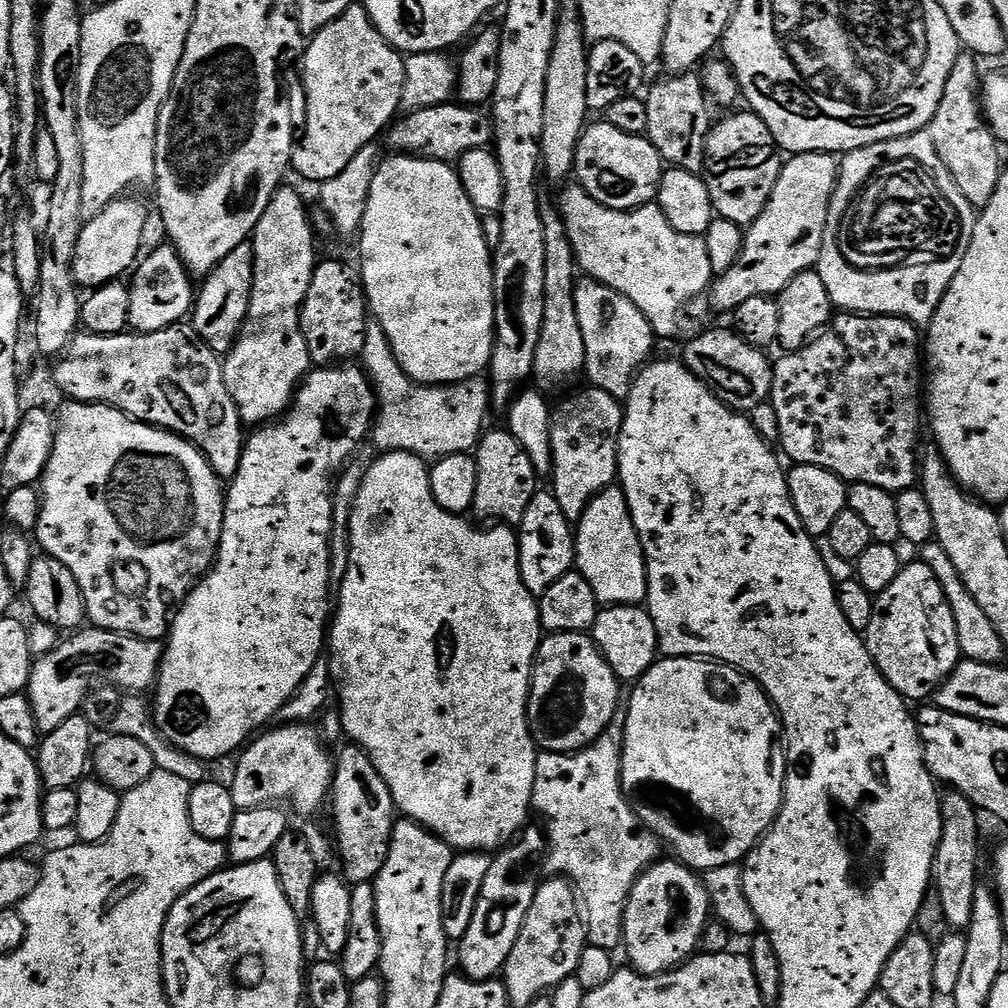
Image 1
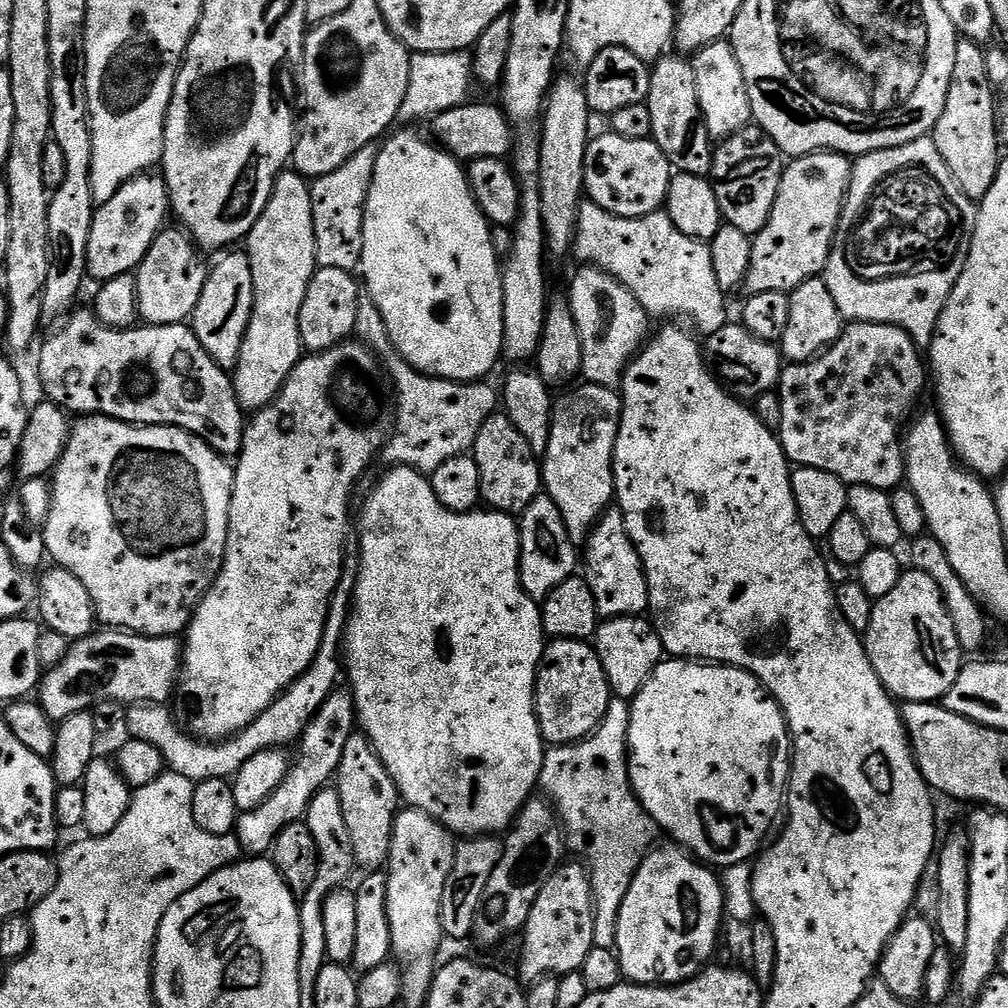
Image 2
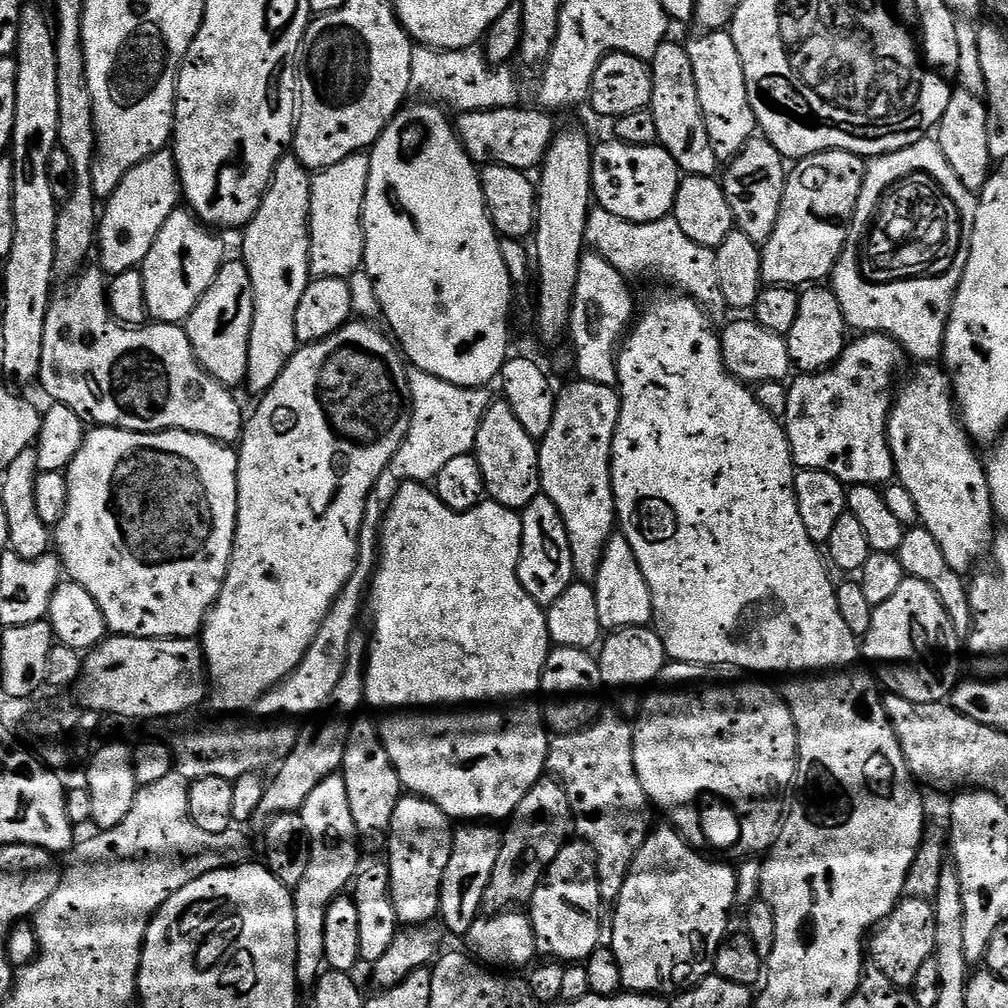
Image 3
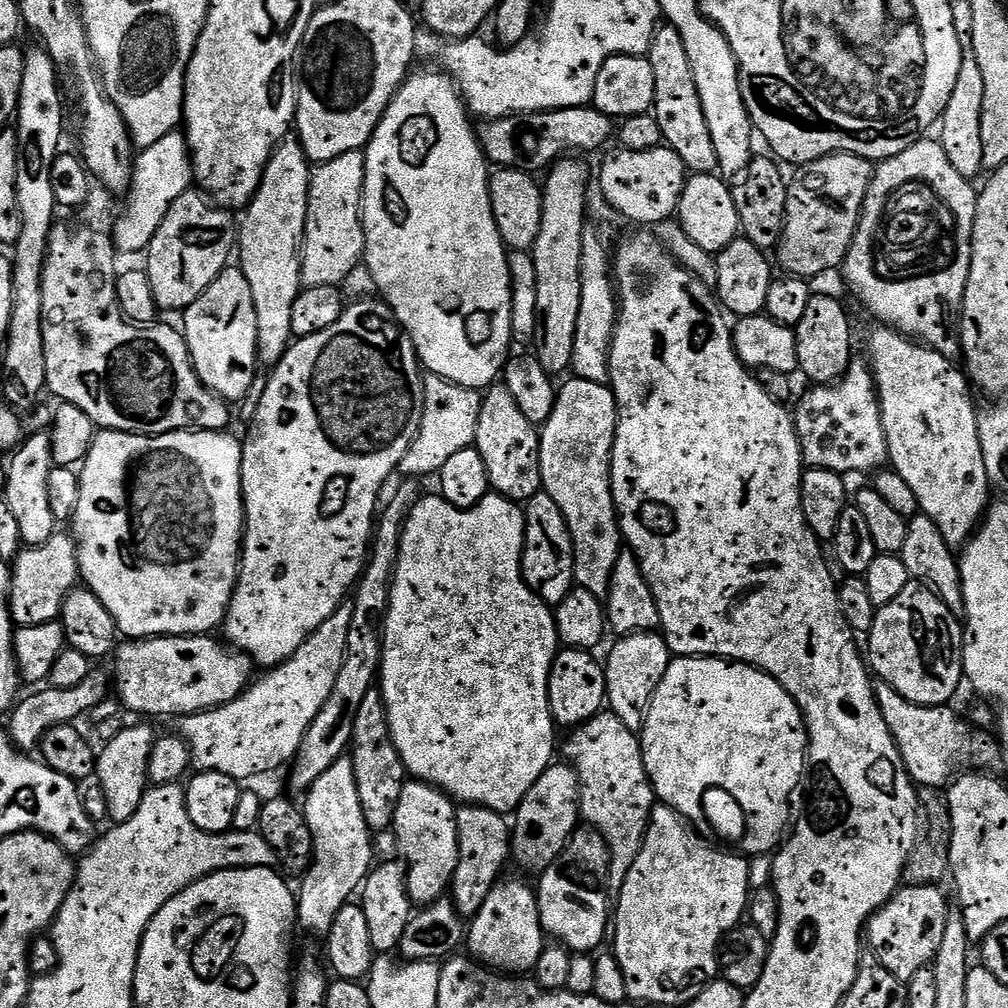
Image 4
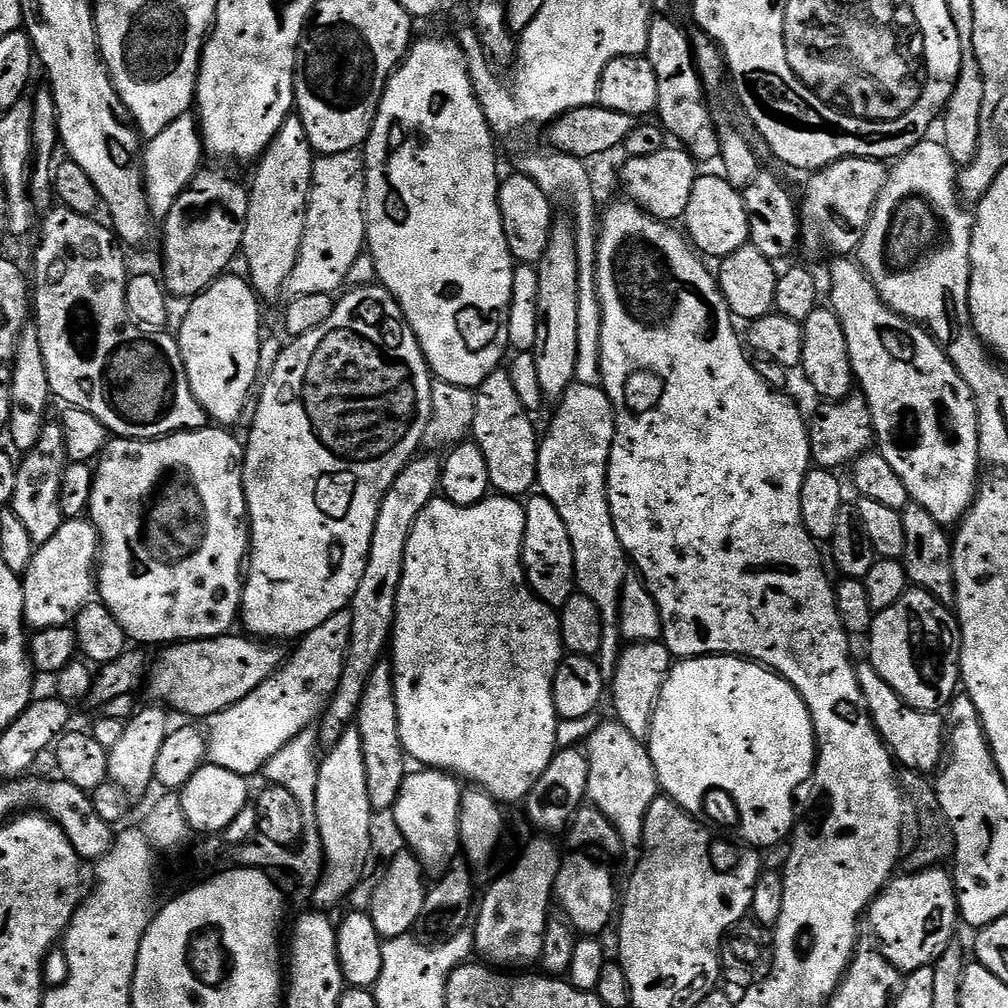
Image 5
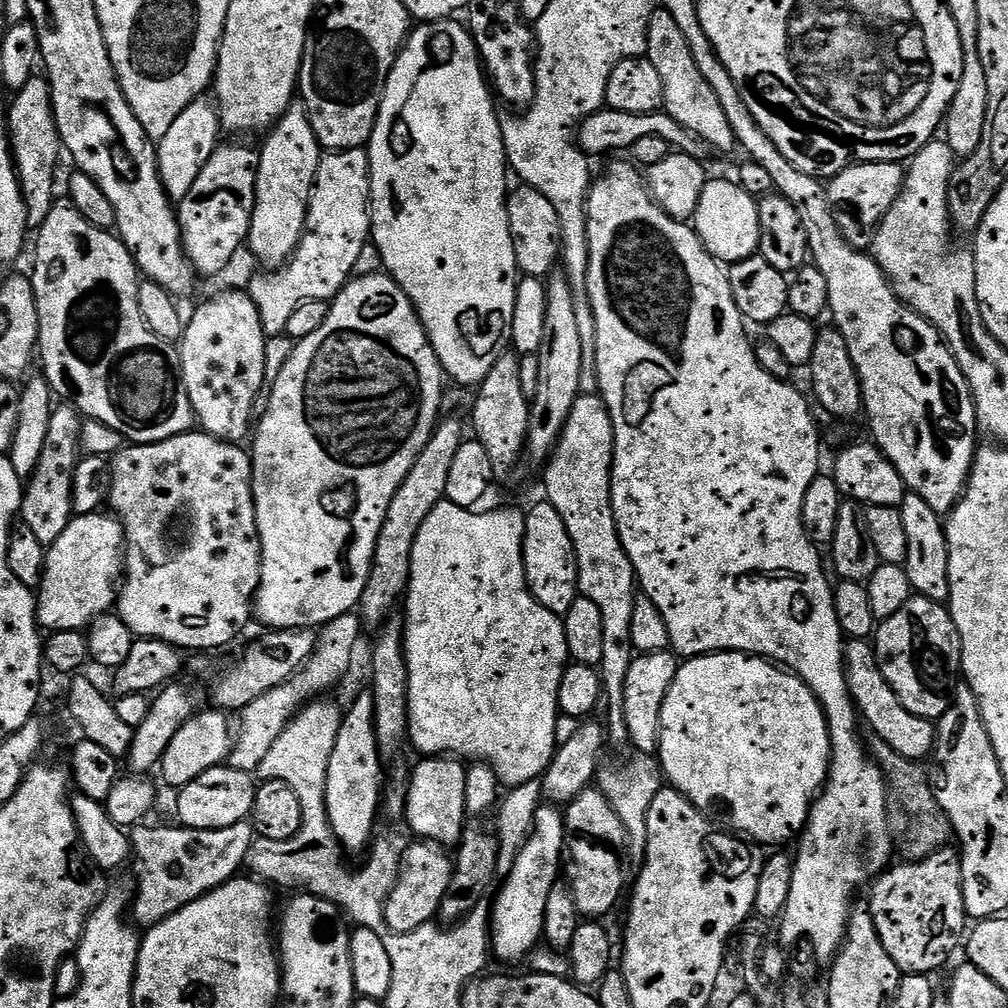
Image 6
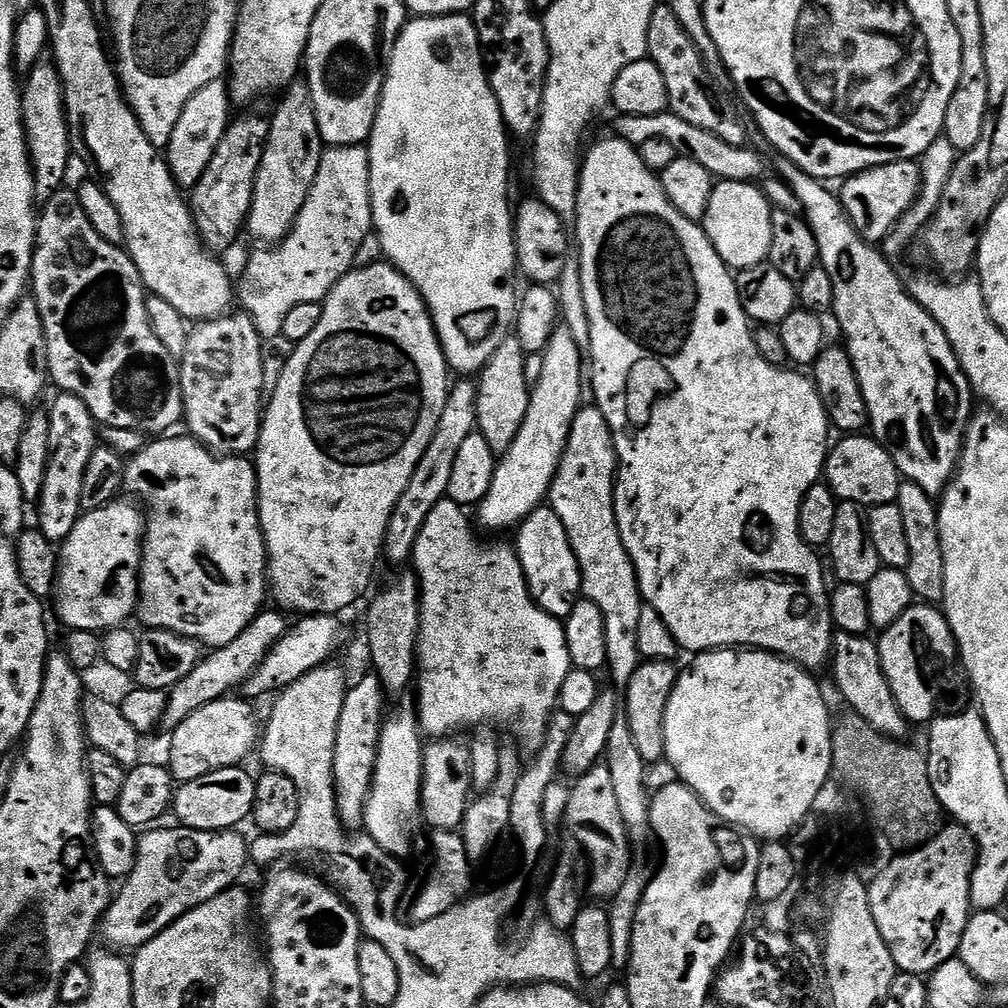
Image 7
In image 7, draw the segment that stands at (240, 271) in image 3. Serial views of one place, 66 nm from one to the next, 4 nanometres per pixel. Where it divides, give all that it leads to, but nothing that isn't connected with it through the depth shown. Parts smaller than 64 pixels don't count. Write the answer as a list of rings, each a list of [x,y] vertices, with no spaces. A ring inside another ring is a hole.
[[[236,310],[219,320],[197,323],[188,333],[184,355],[179,357],[180,393],[184,403],[183,423],[188,424],[187,431],[191,439],[200,441],[209,452],[214,452],[219,457],[247,457],[255,453],[260,437],[262,401],[266,396],[264,352],[260,347],[262,341],[254,322],[243,311]]]

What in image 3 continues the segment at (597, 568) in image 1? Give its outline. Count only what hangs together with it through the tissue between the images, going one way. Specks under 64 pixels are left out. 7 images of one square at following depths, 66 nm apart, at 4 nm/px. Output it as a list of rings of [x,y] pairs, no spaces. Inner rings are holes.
[[[614,534],[606,542],[594,587],[598,598],[598,622],[601,629],[643,628],[653,623],[650,586],[646,586],[646,578],[642,578],[638,558],[634,558],[634,550],[624,535]]]

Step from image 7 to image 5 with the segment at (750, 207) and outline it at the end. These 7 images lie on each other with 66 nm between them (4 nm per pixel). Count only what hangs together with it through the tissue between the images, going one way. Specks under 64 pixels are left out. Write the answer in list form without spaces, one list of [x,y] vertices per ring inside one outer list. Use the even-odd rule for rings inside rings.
[[[701,175],[695,186],[695,192],[690,200],[690,206],[683,218],[683,223],[688,224],[686,227],[686,236],[694,245],[697,252],[705,257],[717,256],[723,258],[730,256],[738,251],[739,248],[745,247],[749,243],[752,234],[752,221],[748,219],[748,208],[744,204],[742,192],[735,189],[723,175],[704,176]]]

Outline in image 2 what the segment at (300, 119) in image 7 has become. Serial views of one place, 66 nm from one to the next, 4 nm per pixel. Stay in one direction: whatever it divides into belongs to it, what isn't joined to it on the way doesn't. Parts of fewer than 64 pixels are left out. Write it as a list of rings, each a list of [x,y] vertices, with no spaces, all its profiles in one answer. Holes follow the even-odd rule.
[[[285,170],[274,182],[266,210],[247,234],[246,251],[254,274],[254,306],[231,377],[241,408],[259,410],[276,399],[302,359],[300,311],[318,267],[312,189],[299,172]]]

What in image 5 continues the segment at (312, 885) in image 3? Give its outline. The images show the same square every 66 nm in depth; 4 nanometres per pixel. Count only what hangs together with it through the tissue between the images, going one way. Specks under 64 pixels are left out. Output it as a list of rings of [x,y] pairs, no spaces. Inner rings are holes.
[[[345,727],[344,737],[327,749],[328,757],[319,761],[320,778],[316,783],[316,826],[320,830],[318,843],[322,849],[322,873],[313,887],[313,904],[317,909],[328,908],[346,900],[361,885],[364,872],[368,868],[368,859],[372,856],[372,816],[374,809],[370,802],[370,790],[366,786],[366,758],[360,737],[360,729]]]

